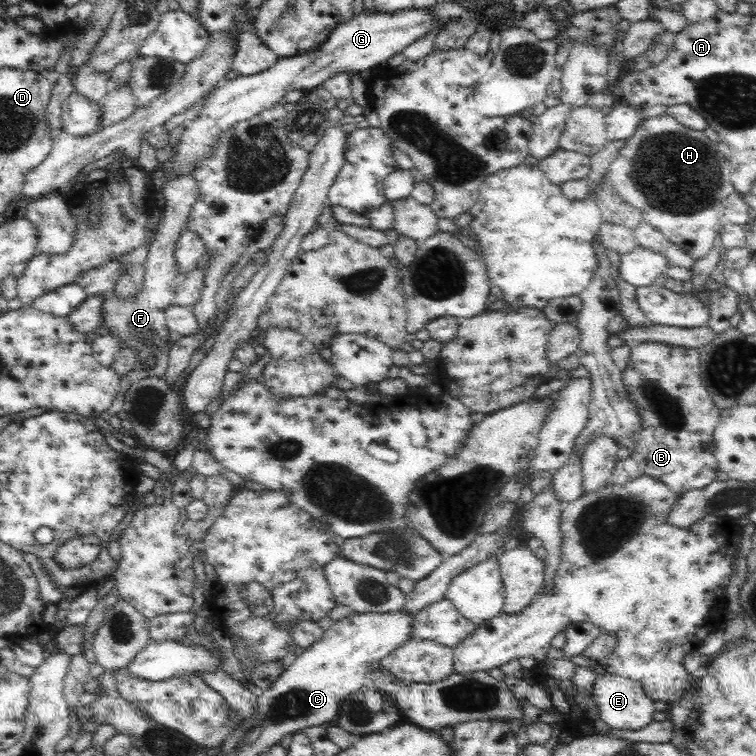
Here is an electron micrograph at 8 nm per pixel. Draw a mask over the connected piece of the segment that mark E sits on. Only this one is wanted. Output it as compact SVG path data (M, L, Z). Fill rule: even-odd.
M605 672L602 676L597 676L592 684L591 693L600 720L610 729L630 729L636 730L652 722L652 716L659 708L659 705L652 701L638 682L634 680L616 676L610 672Z

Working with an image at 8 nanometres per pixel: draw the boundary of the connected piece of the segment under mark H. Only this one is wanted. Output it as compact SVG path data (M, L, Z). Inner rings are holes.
M666 114L643 120L636 132L623 140L608 171L604 183L620 197L620 201L639 210L643 222L659 231L667 240L690 253L695 259L708 254L724 226L722 202L735 192L731 182L732 170L726 150L704 136L703 131L690 130Z

